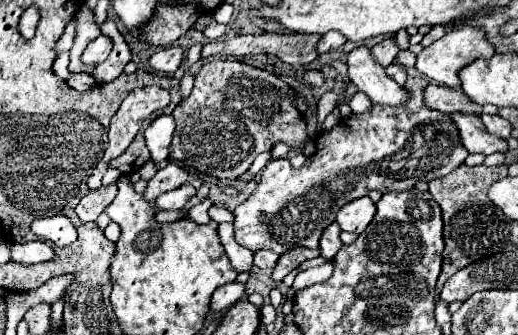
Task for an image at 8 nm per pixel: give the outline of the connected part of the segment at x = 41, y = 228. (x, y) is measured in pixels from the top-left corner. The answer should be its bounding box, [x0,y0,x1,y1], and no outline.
[31,214,77,247]

